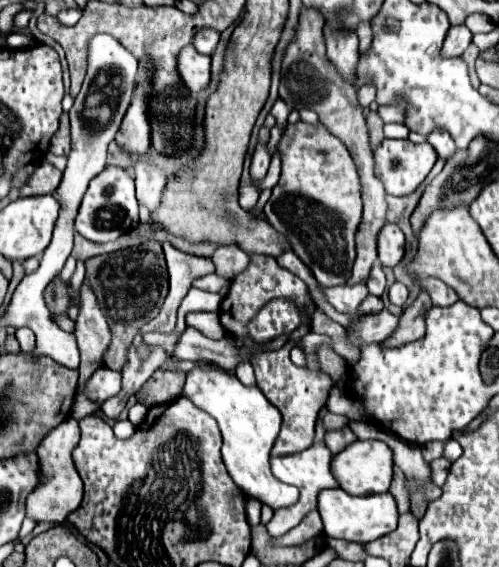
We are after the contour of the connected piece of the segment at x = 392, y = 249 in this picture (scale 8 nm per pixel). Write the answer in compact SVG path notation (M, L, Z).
M386 222L378 238L378 260L382 266L394 268L404 256L404 234L398 224Z

